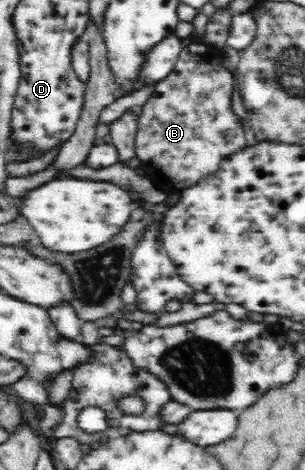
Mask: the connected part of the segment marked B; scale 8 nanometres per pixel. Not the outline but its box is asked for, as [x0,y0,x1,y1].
[135,43,247,192]

